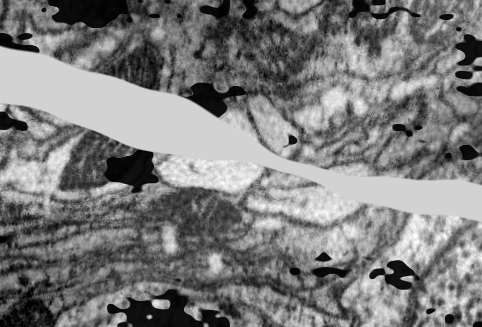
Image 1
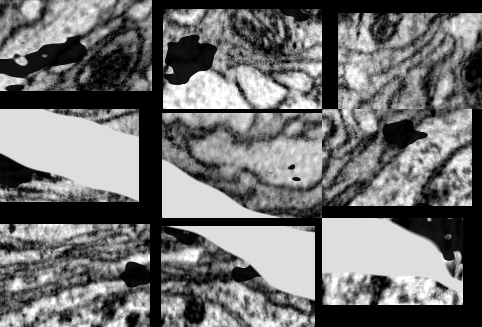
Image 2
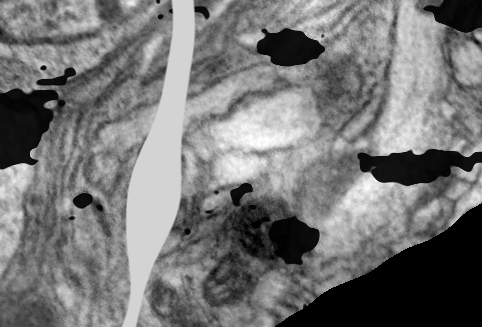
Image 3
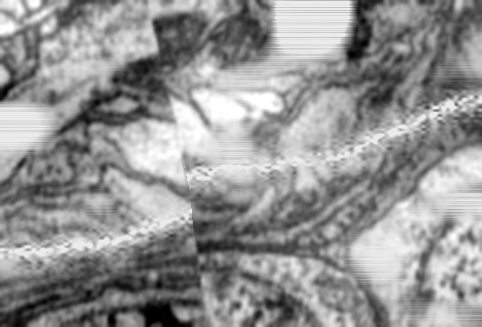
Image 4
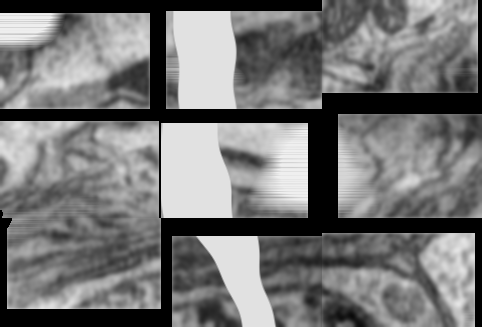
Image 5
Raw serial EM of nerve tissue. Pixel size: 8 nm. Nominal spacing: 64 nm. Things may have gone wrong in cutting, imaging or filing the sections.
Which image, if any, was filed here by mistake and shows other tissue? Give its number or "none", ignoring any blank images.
none

